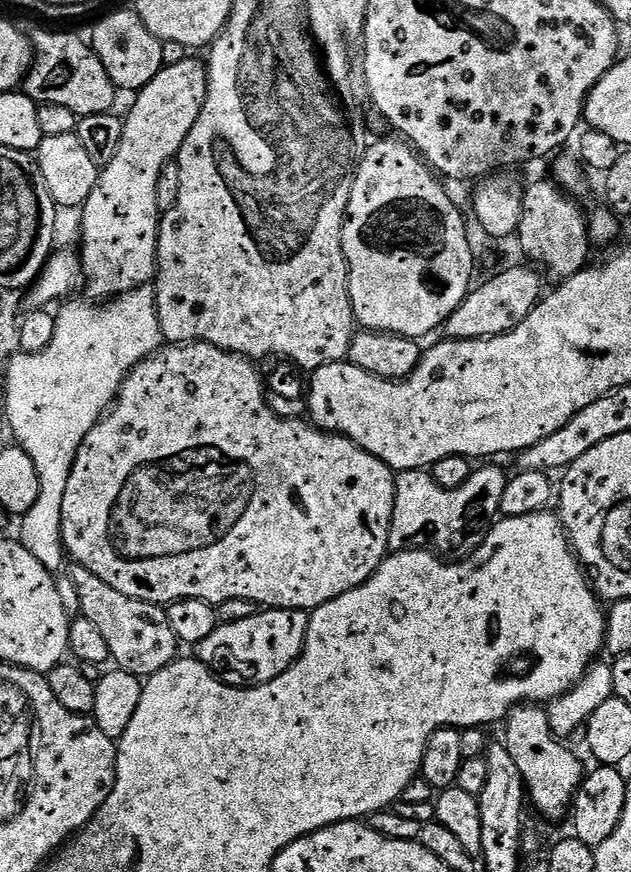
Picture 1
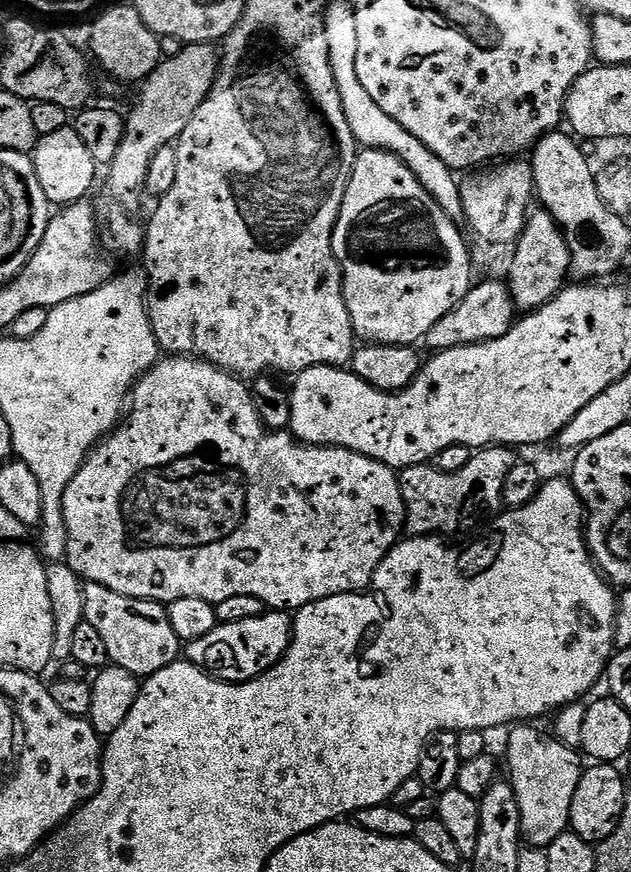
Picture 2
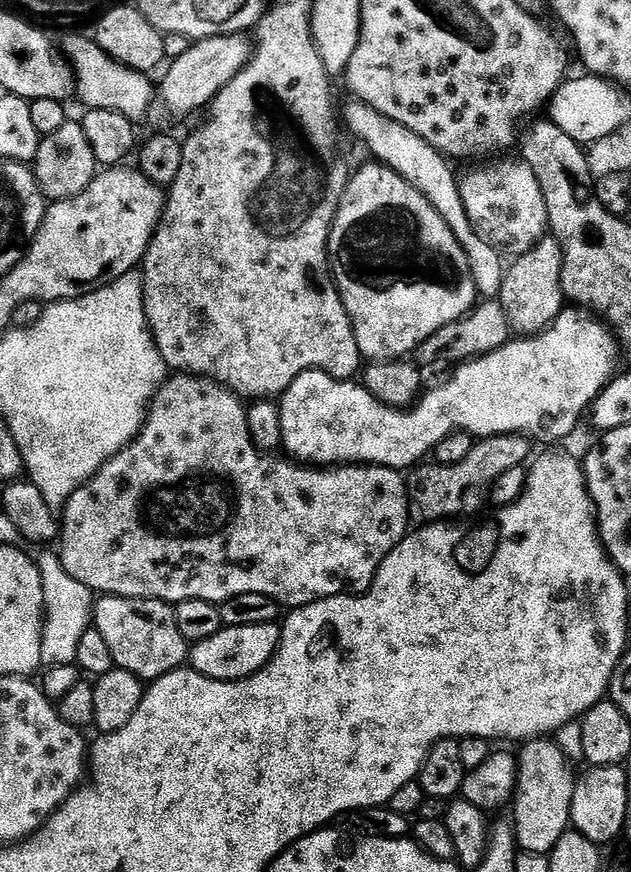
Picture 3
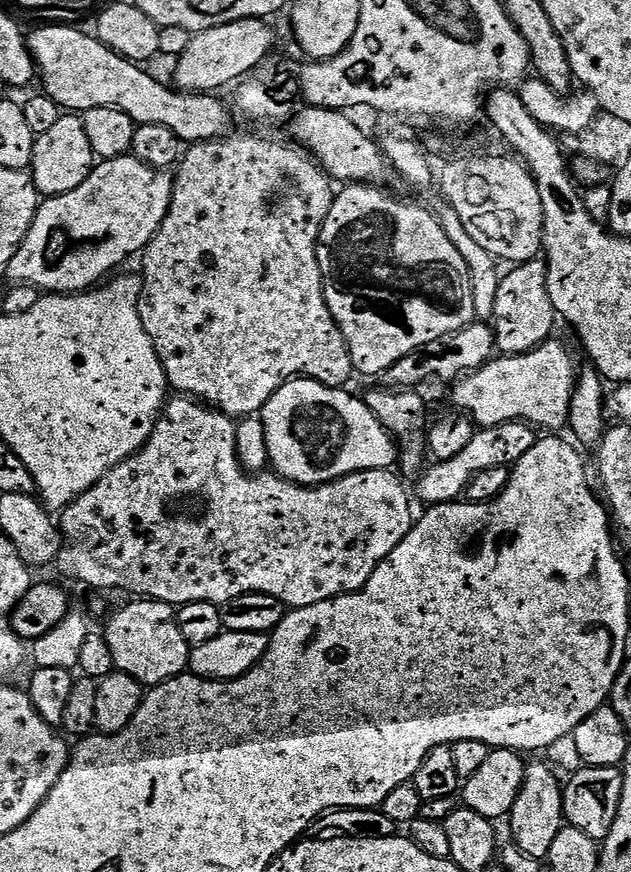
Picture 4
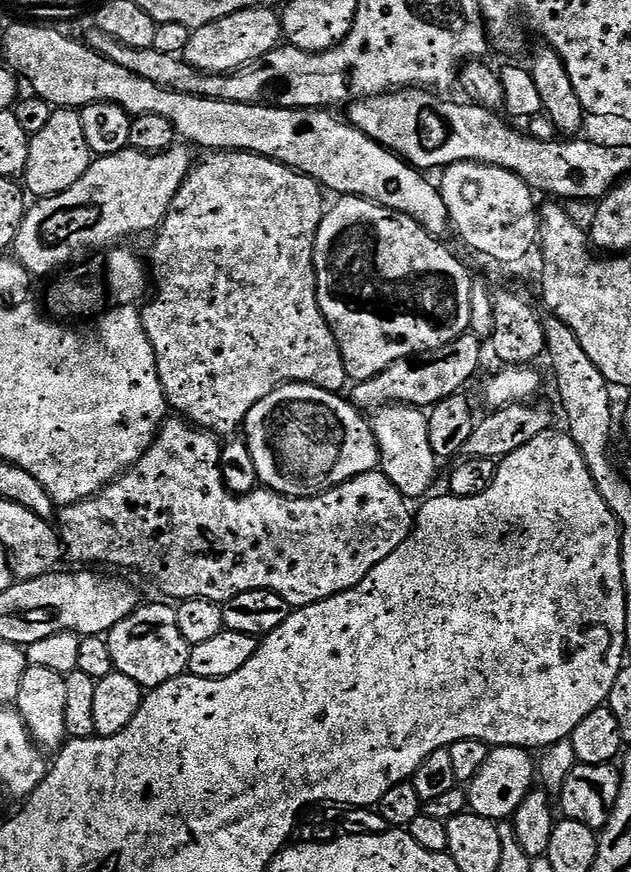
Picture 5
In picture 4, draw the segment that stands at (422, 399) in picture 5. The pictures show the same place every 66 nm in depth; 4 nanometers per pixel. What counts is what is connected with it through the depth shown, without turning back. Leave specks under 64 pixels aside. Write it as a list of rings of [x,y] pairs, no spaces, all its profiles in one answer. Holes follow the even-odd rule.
[[[473,322],[467,324],[462,330],[450,334],[446,338],[438,338],[438,342],[430,342],[426,346],[416,348],[406,358],[394,362],[394,366],[386,373],[387,387],[393,390],[412,390],[416,384],[424,384],[431,376],[440,380],[456,382],[465,374],[477,368],[483,368],[489,360],[493,359],[496,352],[496,334],[491,323]]]

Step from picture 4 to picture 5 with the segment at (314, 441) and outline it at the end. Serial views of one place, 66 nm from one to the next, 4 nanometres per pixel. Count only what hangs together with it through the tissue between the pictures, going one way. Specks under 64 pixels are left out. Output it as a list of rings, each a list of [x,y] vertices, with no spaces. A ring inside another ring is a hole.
[[[283,384],[281,388],[275,388],[270,394],[266,394],[266,398],[262,398],[262,402],[258,402],[245,418],[242,436],[248,442],[260,484],[269,492],[289,496],[292,500],[321,496],[323,492],[337,488],[339,484],[353,480],[355,476],[380,468],[380,445],[376,443],[372,425],[365,413],[355,408],[351,399],[315,388],[313,384]]]

